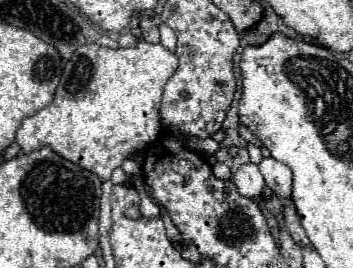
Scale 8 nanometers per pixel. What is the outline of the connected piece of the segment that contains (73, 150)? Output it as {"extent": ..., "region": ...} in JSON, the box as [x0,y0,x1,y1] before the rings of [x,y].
{"extent":[16,39,176,181],"region":[[[144,39],[134,49],[82,45],[66,63],[54,101],[22,121],[16,143],[24,155],[48,145],[60,157],[108,181],[124,159],[158,141],[162,89],[176,69],[174,53]]]}

